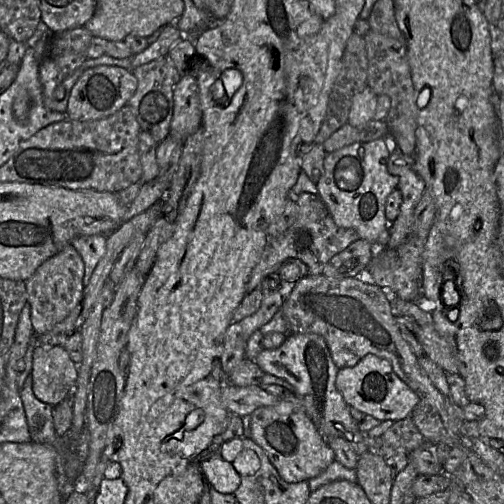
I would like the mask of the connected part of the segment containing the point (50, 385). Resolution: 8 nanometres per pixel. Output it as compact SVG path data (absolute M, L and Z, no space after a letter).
M38 343L33 352L31 371L34 395L51 406L57 405L72 394L78 367L63 346Z

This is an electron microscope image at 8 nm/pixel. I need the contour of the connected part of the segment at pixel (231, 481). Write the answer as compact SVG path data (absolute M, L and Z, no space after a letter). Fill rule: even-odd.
M220 452L204 453L200 468L208 487L221 493L232 493L240 485L241 477L232 462L226 461Z

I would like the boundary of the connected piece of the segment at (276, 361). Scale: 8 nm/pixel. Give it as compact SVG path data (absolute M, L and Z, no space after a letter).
M287 334L281 346L263 349L255 359L265 372L283 378L294 387L295 394L302 400L304 409L317 430L327 441L344 438L357 453L369 451L368 432L362 432L358 422L350 413L350 406L335 385L338 368L335 365L324 338L318 334Z

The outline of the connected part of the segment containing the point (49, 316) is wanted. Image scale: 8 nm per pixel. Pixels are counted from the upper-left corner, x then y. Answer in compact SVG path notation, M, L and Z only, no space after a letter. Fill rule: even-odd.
M72 244L44 261L28 278L26 283L27 302L31 305L31 322L35 335L49 332L64 320L80 302L84 284L85 265L82 257Z

